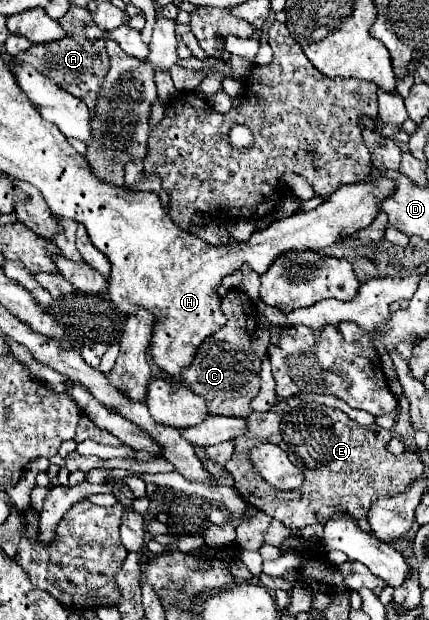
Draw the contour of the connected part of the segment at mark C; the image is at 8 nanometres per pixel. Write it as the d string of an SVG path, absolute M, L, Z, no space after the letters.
M229 292L221 304L227 324L211 334L197 350L195 360L189 368L183 370L185 386L203 396L207 400L209 414L213 416L237 416L247 418L251 410L251 400L259 394L259 372L261 372L261 358L251 348L251 336L257 330L257 312L255 304L245 298L243 292Z

